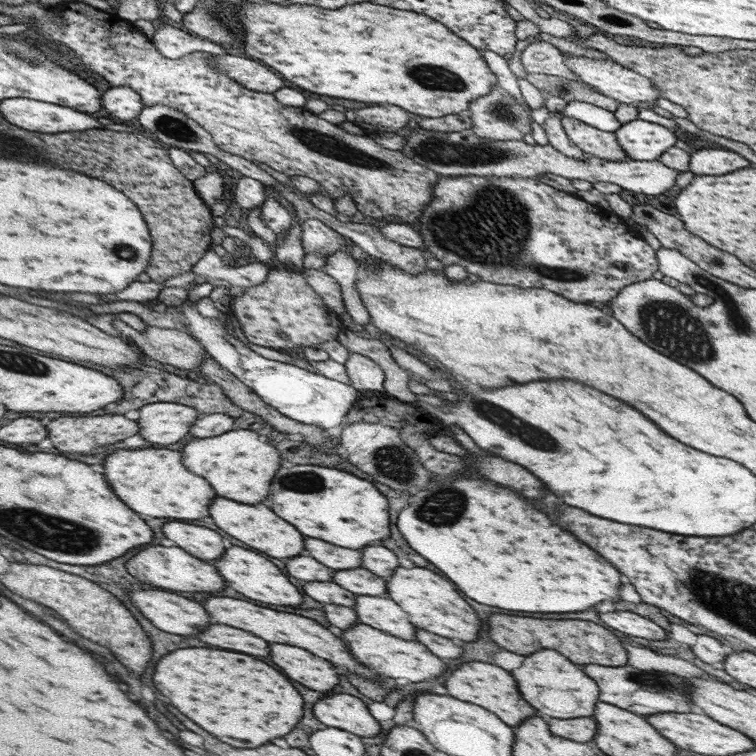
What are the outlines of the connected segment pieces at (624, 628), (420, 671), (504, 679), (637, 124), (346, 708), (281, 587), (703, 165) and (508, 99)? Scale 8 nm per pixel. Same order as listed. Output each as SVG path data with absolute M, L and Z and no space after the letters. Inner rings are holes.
M630 611L604 612L604 614L598 614L598 616L602 618L602 622L606 626L616 628L616 630L628 634L628 636L638 636L638 638L646 638L646 640L659 641L669 638L668 633L661 626Z
M356 624L348 630L344 630L340 634L340 638L348 644L350 652L364 662L364 666L368 666L374 674L382 674L388 678L406 678L410 682L424 682L430 678L440 676L446 668L444 662L434 656L424 644L420 642L406 642L402 638L392 638L390 634L384 634L380 630L374 630L372 626L364 626L364 624Z
M466 662L454 674L450 674L450 678L446 680L446 688L448 688L448 694L452 698L484 706L486 710L492 710L508 726L518 726L522 720L526 720L530 716L536 716L536 710L526 700L522 700L512 674L494 666L494 664Z
M639 118L623 124L614 134L627 156L641 161L658 161L677 141L673 131Z
M328 694L314 704L314 716L327 727L347 730L358 736L380 734L380 723L372 717L367 704L350 694Z
M230 546L228 548L228 558L220 558L220 562L216 562L216 566L220 566L220 570L224 570L224 578L228 578L228 586L234 588L236 592L244 594L250 600L258 600L258 602L266 602L266 604L280 604L280 606L298 606L304 598L300 594L300 590L264 556L252 552L252 550L244 550L240 546Z
M700 150L696 154L691 154L690 172L694 174L726 174L744 166L750 166L750 162L746 162L742 156L738 156L736 152L728 152L728 150Z
M496 84L486 96L481 96L469 104L469 111L472 113L470 129L477 137L485 139L497 141L523 140L524 135L531 133L532 130L530 127L530 119L532 119L530 109L526 106L525 102L518 102L506 90L502 92Z

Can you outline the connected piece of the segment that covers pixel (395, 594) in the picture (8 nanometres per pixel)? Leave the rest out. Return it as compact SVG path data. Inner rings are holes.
M398 566L394 574L388 576L386 588L388 588L388 596L396 604L400 604L404 612L410 614L410 622L414 626L428 630L432 634L444 636L444 638L458 638L464 642L478 638L478 630L480 630L480 618L476 618L478 614L472 610L470 604L464 602L456 586L450 580L438 576L436 572L426 570L426 568Z

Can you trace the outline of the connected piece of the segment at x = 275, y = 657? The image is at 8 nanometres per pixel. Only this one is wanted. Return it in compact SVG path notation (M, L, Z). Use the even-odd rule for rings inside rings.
M272 644L272 658L270 658L288 678L304 684L316 692L328 692L338 684L336 672L330 668L330 662L302 650L296 646Z

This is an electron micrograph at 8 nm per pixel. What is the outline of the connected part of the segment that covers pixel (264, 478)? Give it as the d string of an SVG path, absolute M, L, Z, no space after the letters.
M235 428L220 436L196 438L182 448L182 454L188 458L188 466L192 466L196 474L204 474L204 478L220 490L220 496L244 504L262 502L268 496L274 472L280 468L278 450L267 443L266 436L262 437L253 430Z

